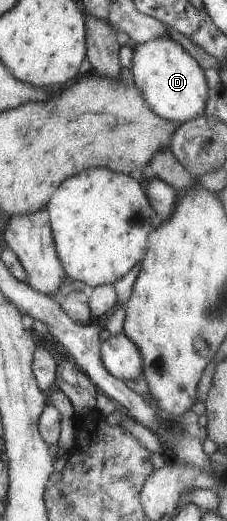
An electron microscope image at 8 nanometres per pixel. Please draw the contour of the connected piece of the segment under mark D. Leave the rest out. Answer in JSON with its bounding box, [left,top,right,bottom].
[130,36,208,124]

